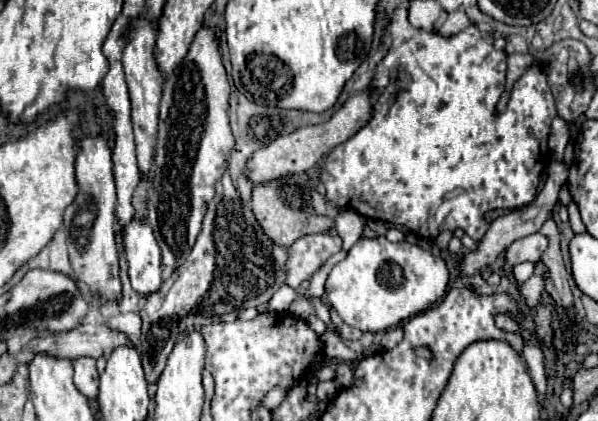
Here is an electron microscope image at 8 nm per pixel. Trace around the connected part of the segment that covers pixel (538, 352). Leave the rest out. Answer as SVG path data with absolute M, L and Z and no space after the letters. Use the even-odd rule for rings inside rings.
M525 344L525 350L523 350L523 360L527 364L527 370L529 370L529 376L535 384L535 390L539 396L545 394L547 390L547 384L545 384L545 352L541 348L535 348L535 346L529 346Z

